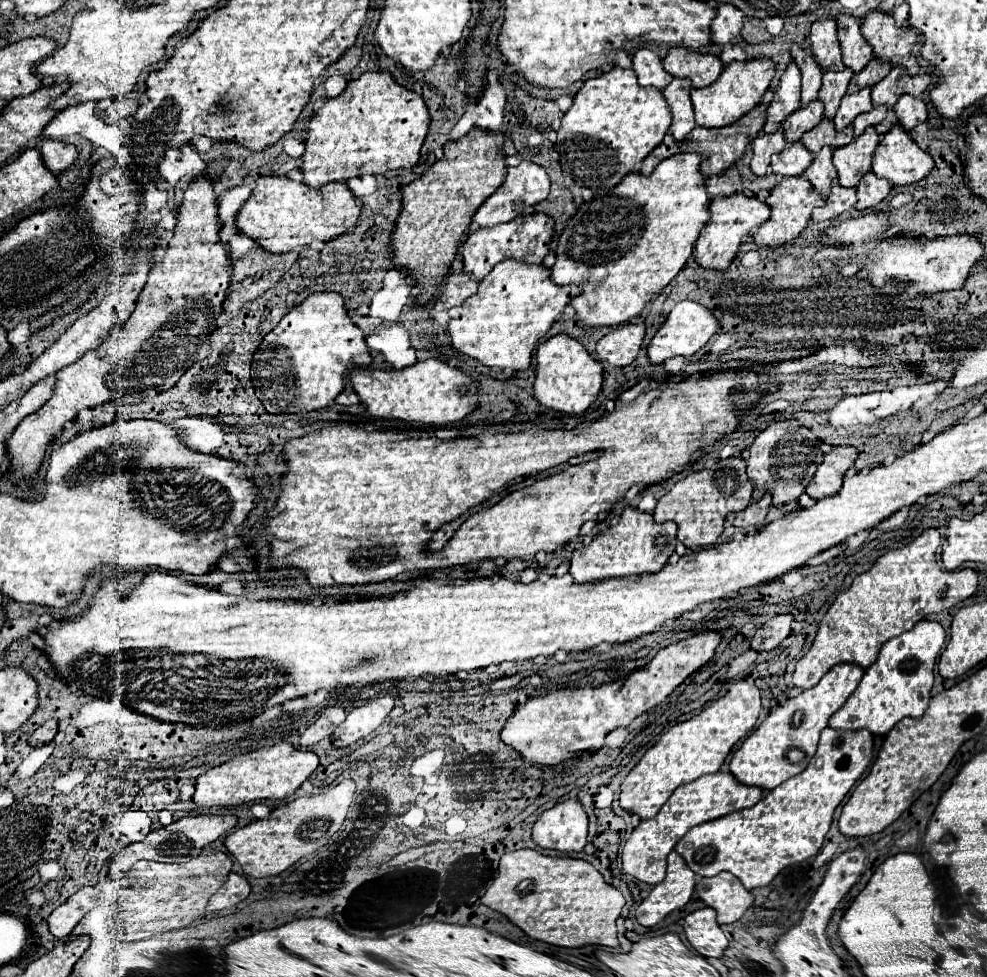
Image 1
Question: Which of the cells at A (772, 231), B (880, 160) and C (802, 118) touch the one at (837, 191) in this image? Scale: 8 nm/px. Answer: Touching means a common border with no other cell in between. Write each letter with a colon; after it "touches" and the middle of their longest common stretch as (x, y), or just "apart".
A: touches (815, 208)
B: apart
C: apart

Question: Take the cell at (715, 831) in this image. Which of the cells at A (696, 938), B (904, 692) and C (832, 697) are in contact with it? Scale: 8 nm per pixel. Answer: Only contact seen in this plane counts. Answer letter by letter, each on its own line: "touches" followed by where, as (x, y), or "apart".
A: apart
B: touches (852, 729)
C: touches (804, 768)

